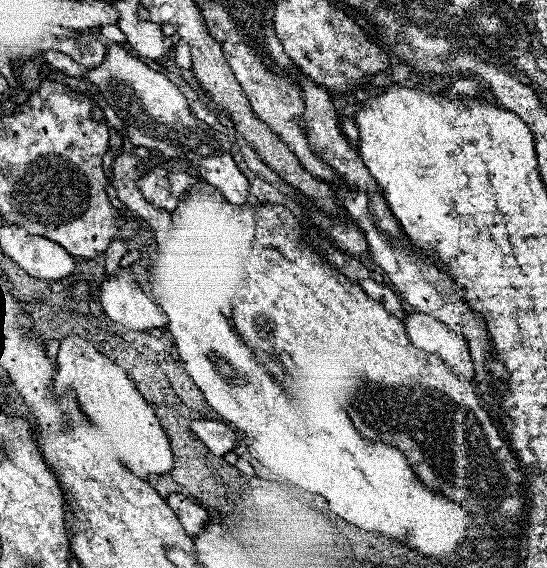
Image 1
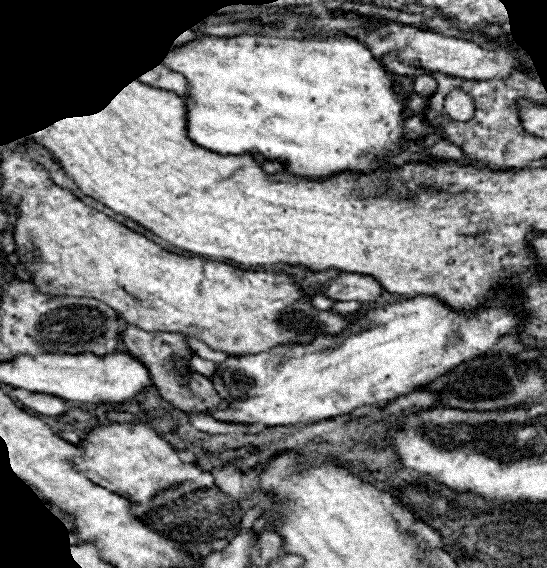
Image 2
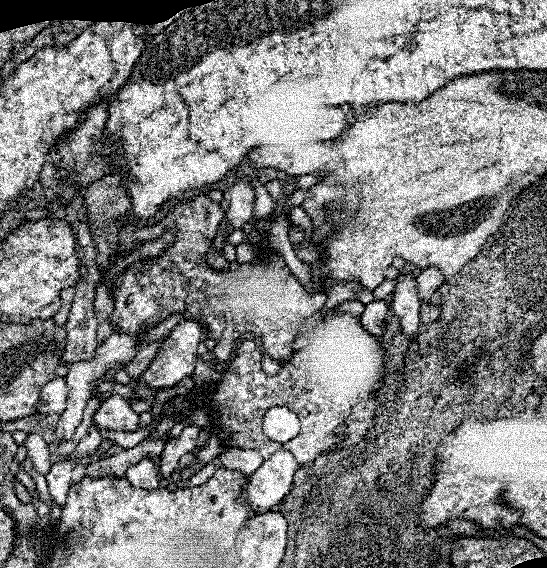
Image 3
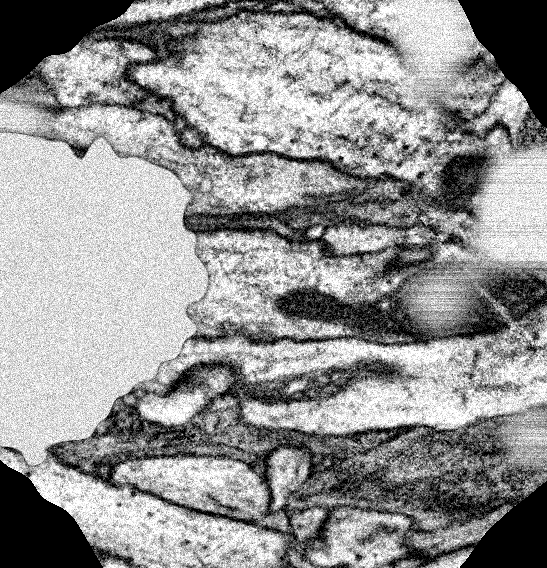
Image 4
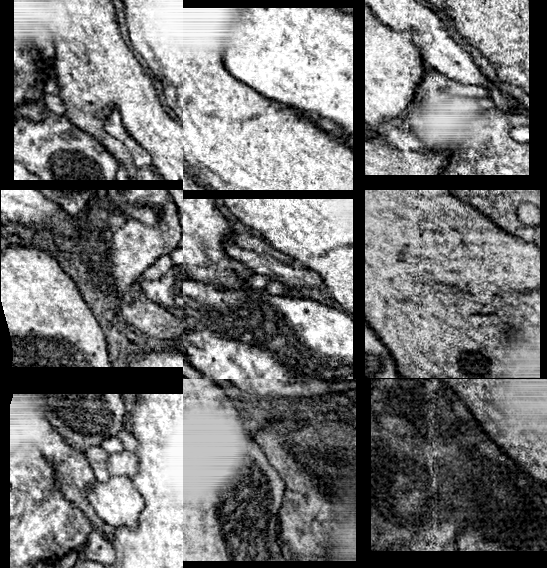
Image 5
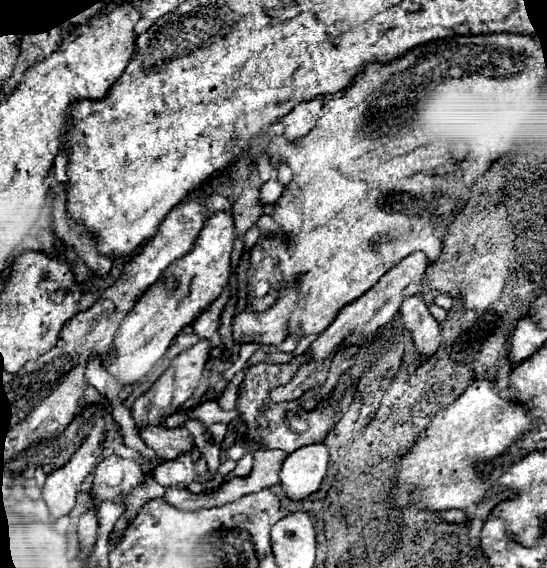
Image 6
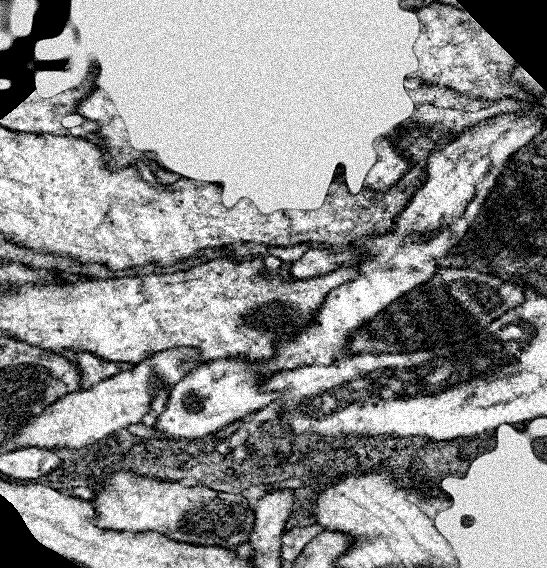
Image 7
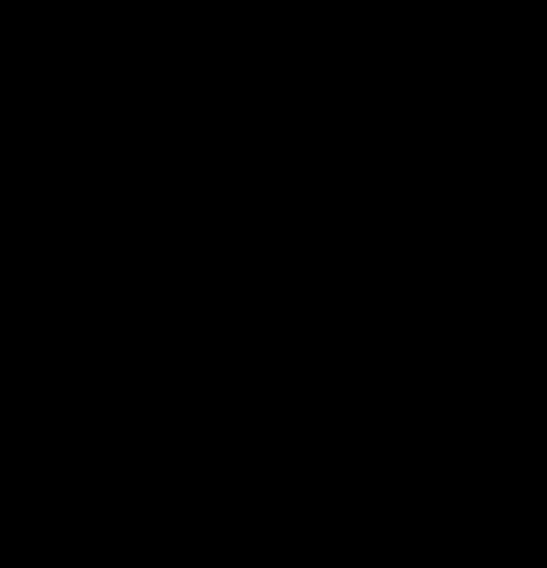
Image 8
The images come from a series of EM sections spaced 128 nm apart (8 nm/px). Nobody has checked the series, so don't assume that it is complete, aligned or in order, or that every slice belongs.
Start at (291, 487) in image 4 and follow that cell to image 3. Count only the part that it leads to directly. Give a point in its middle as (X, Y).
(407, 306)

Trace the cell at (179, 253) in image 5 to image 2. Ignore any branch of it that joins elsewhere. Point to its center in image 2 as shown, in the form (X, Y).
(200, 348)

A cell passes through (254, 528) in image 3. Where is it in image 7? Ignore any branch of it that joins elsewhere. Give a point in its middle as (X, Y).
(24, 463)

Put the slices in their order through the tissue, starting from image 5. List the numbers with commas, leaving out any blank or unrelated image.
5, 2, 7, 4, 1, 6, 3

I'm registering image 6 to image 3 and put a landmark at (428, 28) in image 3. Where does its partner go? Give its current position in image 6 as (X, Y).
(396, 11)

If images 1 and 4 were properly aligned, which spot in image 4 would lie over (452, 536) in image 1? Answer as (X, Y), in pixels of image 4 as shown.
(541, 370)

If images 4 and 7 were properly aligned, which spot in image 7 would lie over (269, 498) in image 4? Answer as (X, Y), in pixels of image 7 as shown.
(266, 522)

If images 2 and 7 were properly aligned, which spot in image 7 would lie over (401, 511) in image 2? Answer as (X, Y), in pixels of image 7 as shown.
(397, 463)

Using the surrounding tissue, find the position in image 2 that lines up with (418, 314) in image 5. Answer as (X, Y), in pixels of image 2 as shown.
(464, 281)

